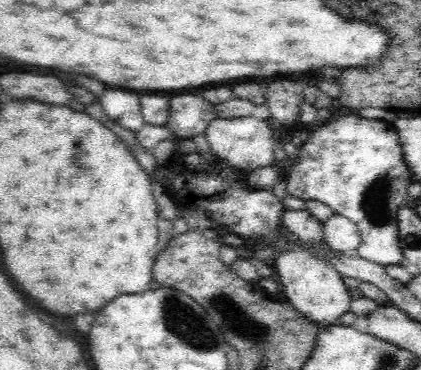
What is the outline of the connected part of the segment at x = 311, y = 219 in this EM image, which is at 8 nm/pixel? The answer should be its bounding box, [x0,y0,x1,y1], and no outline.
[281,209,324,246]

